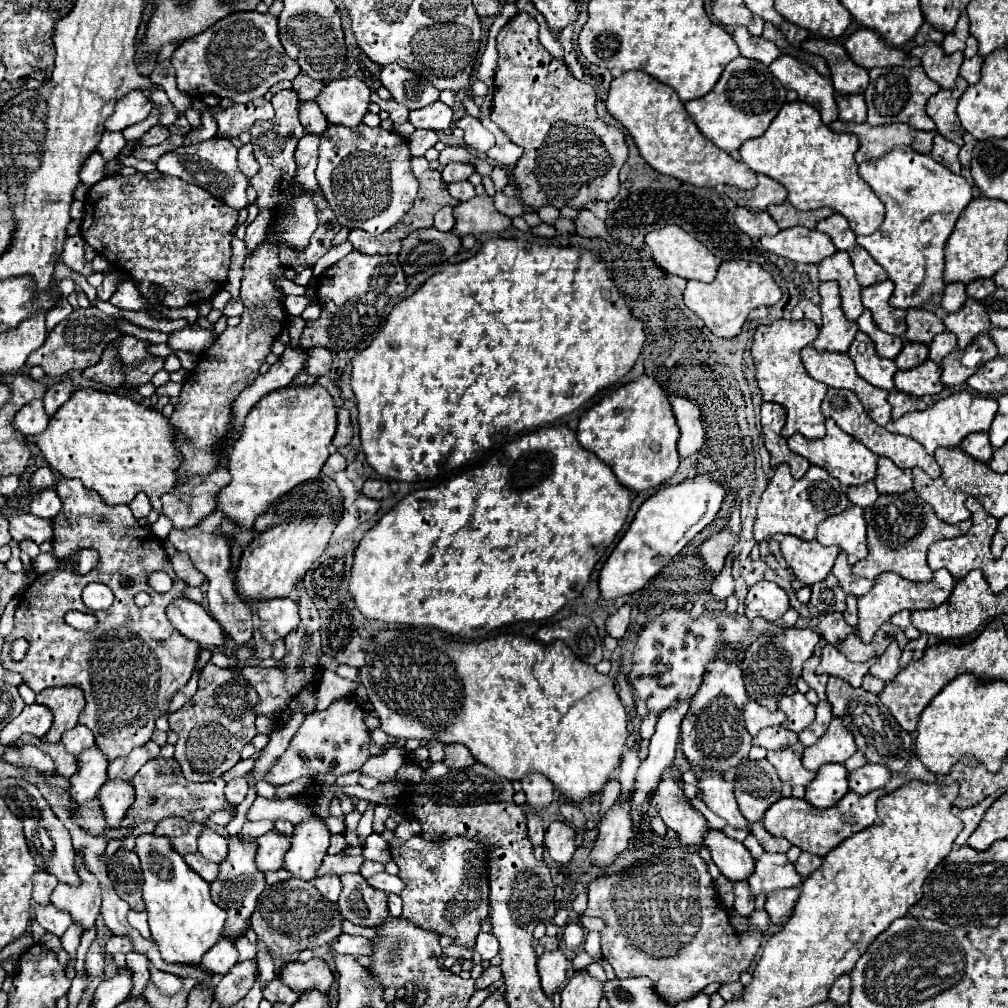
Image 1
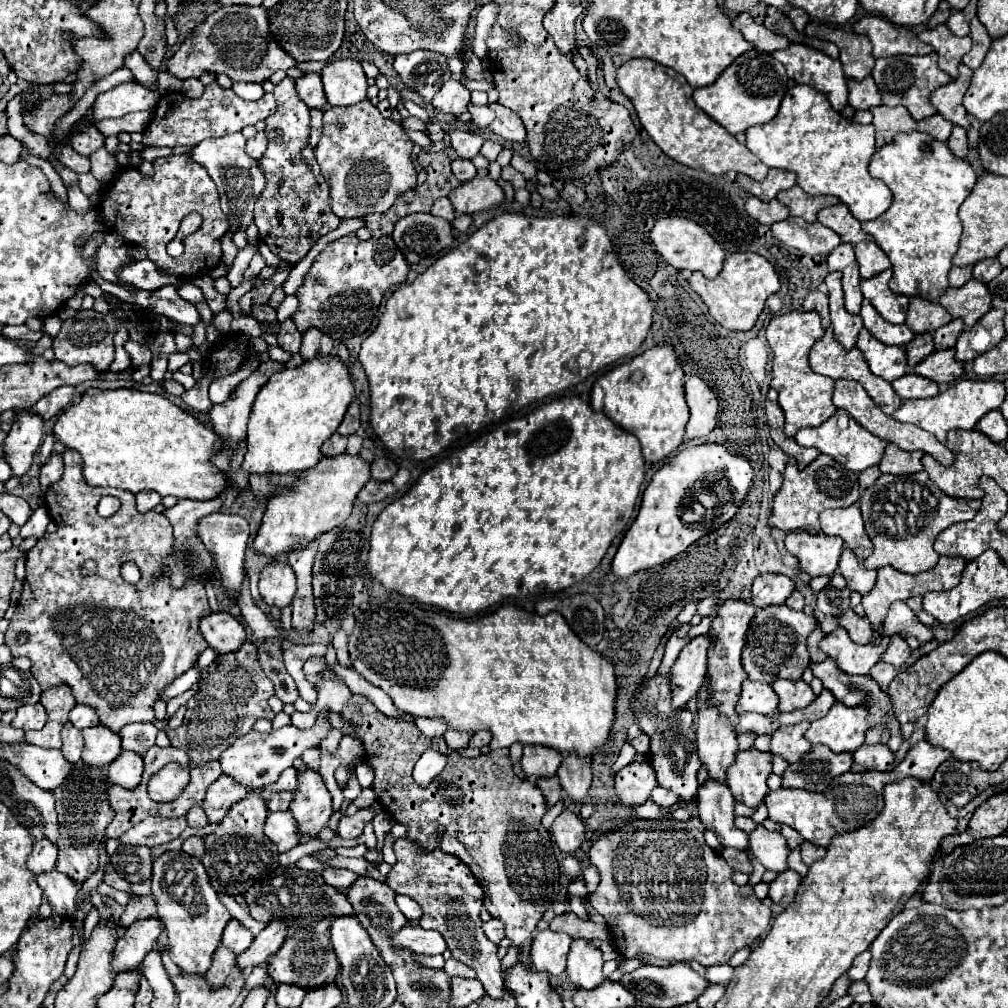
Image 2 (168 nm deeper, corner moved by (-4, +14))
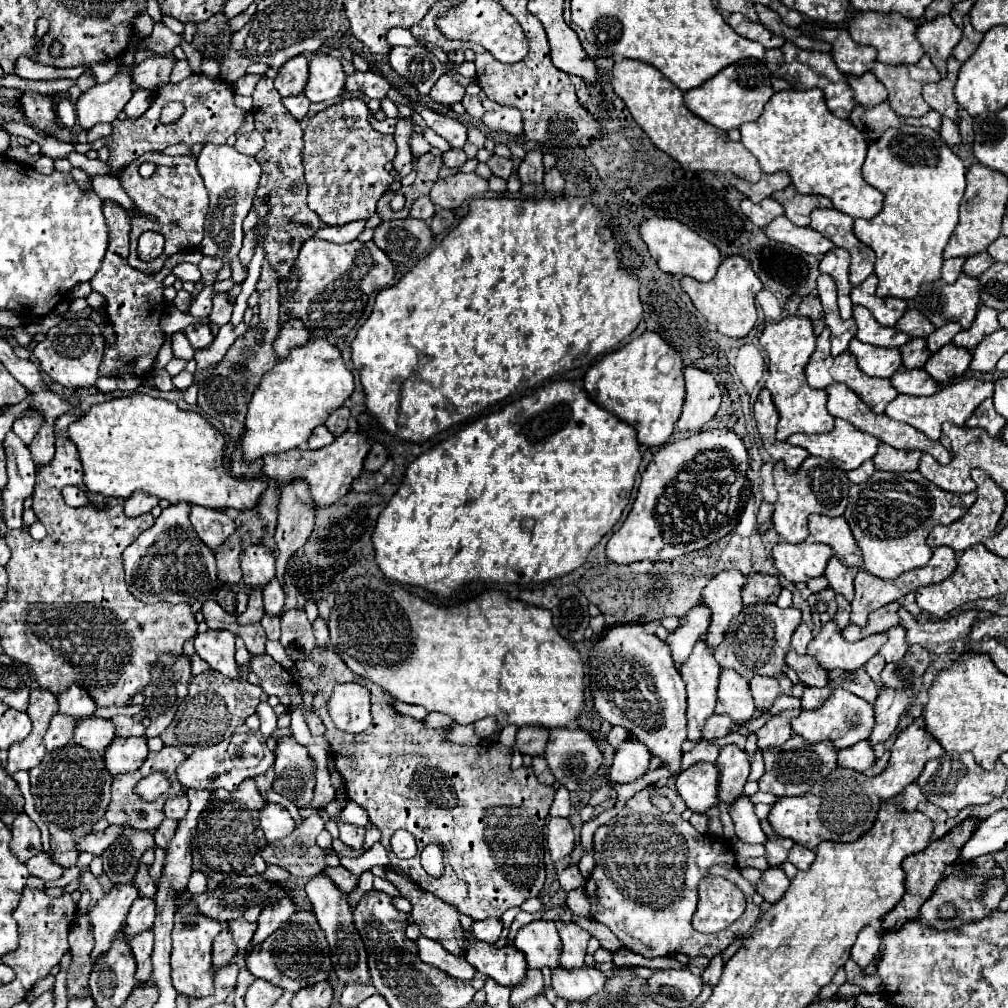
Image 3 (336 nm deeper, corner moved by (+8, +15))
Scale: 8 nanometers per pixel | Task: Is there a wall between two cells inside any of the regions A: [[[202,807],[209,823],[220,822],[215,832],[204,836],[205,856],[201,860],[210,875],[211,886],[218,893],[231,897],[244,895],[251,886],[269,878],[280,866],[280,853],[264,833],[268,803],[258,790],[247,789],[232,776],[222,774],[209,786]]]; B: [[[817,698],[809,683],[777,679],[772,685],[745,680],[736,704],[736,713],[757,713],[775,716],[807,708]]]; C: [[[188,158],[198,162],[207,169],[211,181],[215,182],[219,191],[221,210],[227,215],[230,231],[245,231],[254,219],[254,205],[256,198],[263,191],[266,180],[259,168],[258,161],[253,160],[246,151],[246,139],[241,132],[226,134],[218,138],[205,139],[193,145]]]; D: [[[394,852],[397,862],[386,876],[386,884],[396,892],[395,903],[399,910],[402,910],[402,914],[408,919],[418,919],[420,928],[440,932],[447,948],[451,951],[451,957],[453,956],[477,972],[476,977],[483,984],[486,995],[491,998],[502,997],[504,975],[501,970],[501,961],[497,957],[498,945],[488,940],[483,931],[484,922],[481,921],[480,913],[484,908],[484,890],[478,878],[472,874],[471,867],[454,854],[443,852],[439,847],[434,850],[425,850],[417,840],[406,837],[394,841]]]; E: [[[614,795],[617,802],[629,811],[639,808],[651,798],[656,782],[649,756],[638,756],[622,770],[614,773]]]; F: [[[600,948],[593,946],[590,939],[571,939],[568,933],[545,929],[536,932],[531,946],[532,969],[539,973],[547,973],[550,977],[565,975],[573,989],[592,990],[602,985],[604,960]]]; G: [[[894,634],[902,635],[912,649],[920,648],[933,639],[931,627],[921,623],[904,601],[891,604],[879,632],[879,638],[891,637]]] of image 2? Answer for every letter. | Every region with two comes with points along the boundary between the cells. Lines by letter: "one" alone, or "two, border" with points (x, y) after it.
A: two, border (251, 790), (226, 812), (220, 823)
B: two, border (772, 685), (771, 687), (778, 697), (778, 713)
C: one
D: two, border (396, 894), (405, 893), (416, 903), (421, 910), (419, 919)
E: one
F: two, border (572, 939), (567, 951), (565, 974)
G: one

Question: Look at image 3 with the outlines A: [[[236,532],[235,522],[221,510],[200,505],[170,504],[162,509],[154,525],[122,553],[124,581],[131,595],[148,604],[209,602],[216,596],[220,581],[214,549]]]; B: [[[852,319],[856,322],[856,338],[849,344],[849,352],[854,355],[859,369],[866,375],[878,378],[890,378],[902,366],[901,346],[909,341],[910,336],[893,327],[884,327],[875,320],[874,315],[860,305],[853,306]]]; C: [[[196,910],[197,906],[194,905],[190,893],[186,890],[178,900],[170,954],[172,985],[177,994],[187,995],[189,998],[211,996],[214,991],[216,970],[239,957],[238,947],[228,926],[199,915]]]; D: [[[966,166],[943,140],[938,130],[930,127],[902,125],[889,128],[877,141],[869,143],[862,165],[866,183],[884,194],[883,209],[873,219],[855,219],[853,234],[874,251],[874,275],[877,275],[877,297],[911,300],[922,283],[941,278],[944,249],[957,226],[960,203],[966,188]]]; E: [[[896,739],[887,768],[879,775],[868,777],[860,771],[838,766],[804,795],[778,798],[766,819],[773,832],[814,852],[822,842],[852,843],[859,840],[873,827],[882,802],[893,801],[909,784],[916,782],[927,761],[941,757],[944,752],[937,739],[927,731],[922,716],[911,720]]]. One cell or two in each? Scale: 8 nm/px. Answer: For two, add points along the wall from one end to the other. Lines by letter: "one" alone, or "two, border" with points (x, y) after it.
A: two, border (190, 505), (188, 519), (192, 528), (213, 550)
B: two, border (856, 338), (862, 342), (877, 346), (899, 348)
C: two, border (223, 925), (214, 938), (211, 951), (212, 963), (217, 968)
D: one
E: one

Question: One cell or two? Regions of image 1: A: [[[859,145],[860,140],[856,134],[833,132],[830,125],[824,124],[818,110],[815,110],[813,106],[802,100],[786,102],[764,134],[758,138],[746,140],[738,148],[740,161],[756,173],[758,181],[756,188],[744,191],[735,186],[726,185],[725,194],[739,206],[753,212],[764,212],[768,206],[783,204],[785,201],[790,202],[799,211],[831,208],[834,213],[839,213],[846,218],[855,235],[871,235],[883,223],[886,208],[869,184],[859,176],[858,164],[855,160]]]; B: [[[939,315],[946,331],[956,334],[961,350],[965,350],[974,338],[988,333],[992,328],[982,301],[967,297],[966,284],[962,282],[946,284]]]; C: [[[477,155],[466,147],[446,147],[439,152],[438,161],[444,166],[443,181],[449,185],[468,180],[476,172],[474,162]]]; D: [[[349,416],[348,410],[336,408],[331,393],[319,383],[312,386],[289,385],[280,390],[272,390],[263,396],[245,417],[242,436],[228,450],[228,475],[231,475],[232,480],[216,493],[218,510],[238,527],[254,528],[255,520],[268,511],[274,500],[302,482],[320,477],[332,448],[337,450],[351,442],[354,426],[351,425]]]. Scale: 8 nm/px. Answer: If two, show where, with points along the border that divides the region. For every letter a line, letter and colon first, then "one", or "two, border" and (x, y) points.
A: two, border (756, 173), (763, 173), (778, 181), (786, 190), (787, 200)
B: two, border (968, 297), (958, 309), (950, 312), (941, 312)
C: two, border (473, 164), (462, 161), (450, 161), (444, 167)
D: two, border (338, 409), (337, 425), (331, 440), (331, 448)

